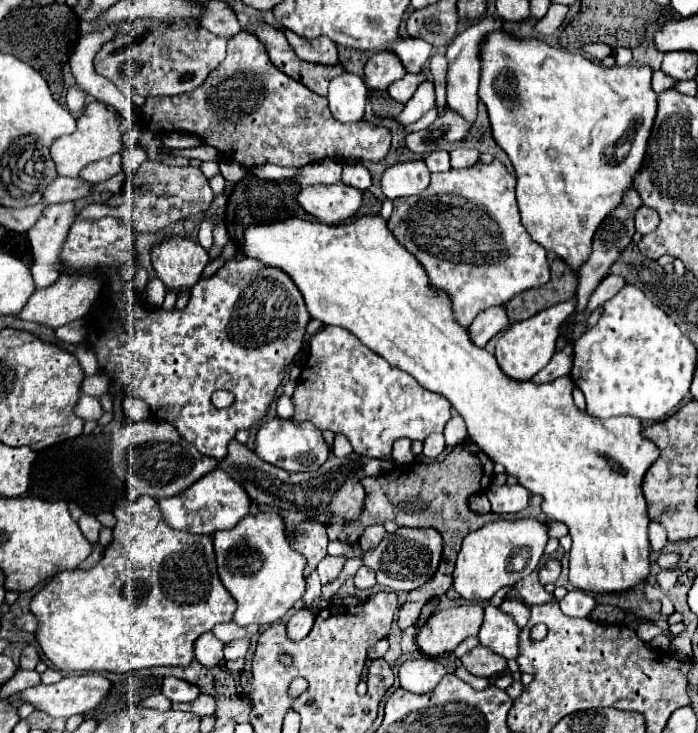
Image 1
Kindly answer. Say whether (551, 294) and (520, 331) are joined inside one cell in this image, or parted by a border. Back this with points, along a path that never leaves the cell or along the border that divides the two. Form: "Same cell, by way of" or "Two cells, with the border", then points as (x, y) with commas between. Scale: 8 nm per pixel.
Two cells, with the border (512, 323), (531, 318), (531, 316), (551, 308), (551, 306), (576, 299)

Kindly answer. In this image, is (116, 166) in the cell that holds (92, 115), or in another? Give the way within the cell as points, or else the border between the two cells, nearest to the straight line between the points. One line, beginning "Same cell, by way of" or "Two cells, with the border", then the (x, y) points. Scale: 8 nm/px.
Two cells, with the border (80, 177), (81, 170), (87, 164), (111, 157), (117, 152), (121, 153)

